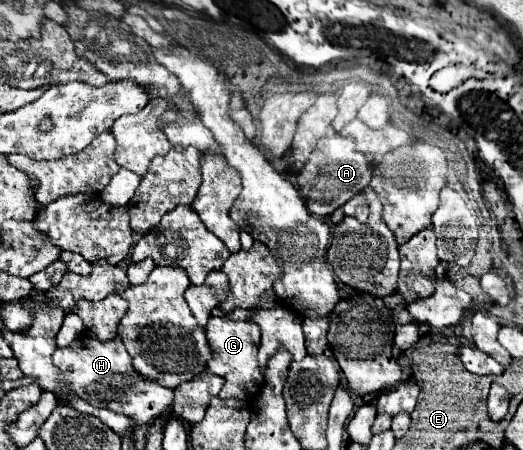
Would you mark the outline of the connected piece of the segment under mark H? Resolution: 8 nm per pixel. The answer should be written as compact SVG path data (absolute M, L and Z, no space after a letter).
M81 337L71 345L57 349L57 353L53 353L53 363L61 369L69 391L77 393L77 397L95 407L123 413L137 421L137 425L153 423L173 405L173 389L165 389L157 381L141 377L141 373L133 369L131 357L119 337L113 337L105 343L93 337Z

